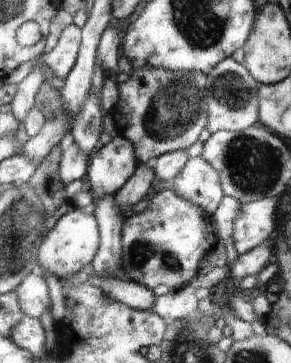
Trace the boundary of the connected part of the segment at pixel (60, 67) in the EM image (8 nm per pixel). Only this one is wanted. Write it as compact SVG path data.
M70 24L60 34L56 46L47 54L41 55L44 56L44 64L52 70L54 76L66 79L76 64L81 41L81 29Z

